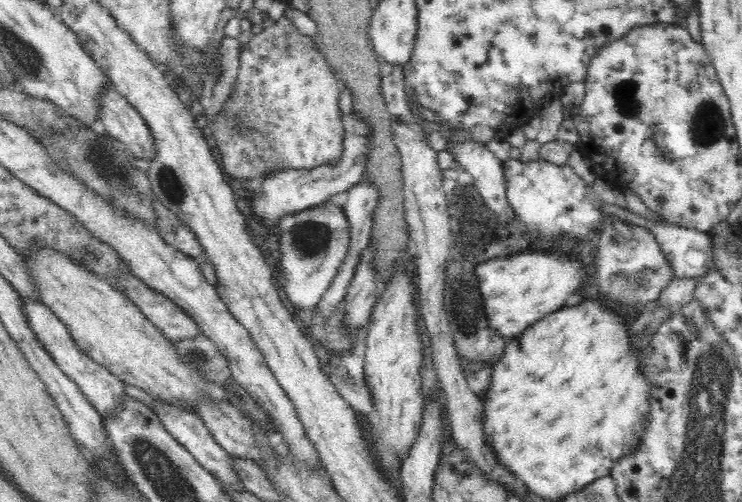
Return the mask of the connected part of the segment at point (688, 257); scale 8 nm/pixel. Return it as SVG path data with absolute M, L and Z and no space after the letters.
M602 203L600 205L600 211L602 217L610 216L610 214L616 214L616 216L628 218L628 220L632 220L632 222L640 224L640 226L646 226L646 228L650 228L652 232L656 233L658 241L660 241L660 245L664 247L666 255L668 255L670 261L674 263L674 269L677 270L676 276L704 277L706 274L710 274L710 272L718 272L718 270L720 270L720 265L718 265L718 261L714 258L715 246L707 232L702 232L697 228L686 228L676 223L668 223L667 220L655 221L615 204Z

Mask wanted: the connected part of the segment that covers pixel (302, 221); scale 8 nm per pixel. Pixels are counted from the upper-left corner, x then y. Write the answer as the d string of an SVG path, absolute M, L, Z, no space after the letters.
M326 201L296 212L295 227L282 234L280 247L288 275L288 298L295 306L314 306L333 284L352 248L352 227L344 205Z

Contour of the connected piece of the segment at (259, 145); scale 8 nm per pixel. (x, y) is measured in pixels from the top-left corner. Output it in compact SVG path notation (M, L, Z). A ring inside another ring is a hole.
M282 16L280 20L267 22L264 30L252 37L241 53L237 80L231 95L216 118L214 136L218 141L217 152L229 177L250 179L258 174L266 174L272 167L302 168L334 161L340 154L344 129L342 125L342 108L340 108L340 91L342 82L334 72L330 61L318 47L318 42L310 35L302 33L292 17ZM244 110L252 128L254 140L234 138L229 125L225 123L226 114Z

